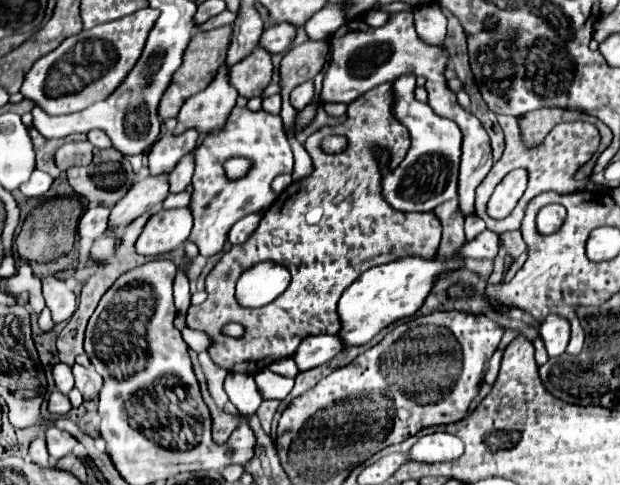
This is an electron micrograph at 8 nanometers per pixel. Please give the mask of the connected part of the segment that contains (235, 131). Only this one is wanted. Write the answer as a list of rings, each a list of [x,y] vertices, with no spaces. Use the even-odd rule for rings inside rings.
[[[234,106],[226,124],[220,130],[210,132],[204,142],[194,150],[196,170],[192,176],[192,200],[190,210],[194,216],[194,228],[190,232],[190,242],[198,246],[199,254],[208,258],[218,254],[226,242],[228,230],[246,214],[266,210],[272,204],[272,188],[270,182],[280,176],[292,172],[292,148],[288,130],[280,116],[270,114],[266,110],[252,112],[248,108]],[[242,156],[254,162],[248,174],[240,180],[230,180],[224,172],[224,162]]]

